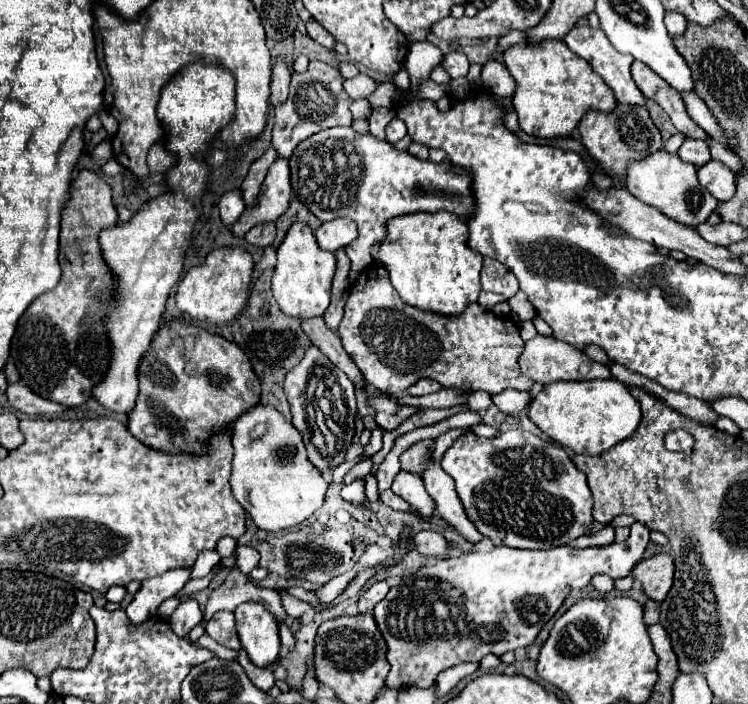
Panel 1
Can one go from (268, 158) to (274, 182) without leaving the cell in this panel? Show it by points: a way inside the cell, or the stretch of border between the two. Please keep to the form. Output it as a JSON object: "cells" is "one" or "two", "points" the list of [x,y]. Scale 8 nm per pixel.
{"cells":"two","points":[[246,208],[254,208],[256,206],[269,167],[280,156]]}

